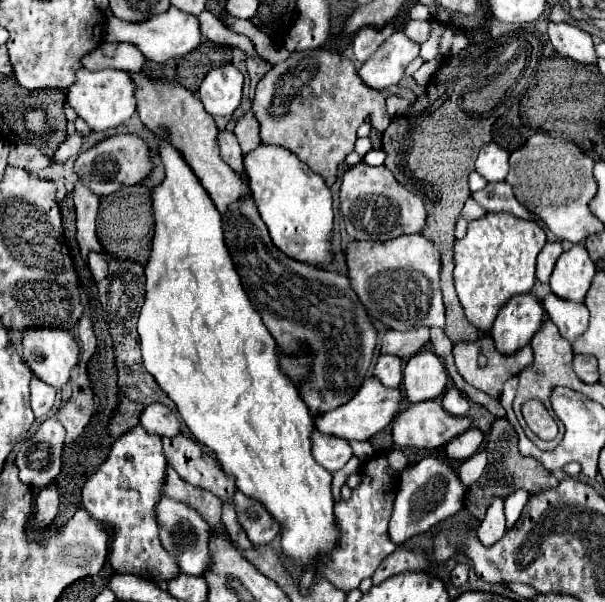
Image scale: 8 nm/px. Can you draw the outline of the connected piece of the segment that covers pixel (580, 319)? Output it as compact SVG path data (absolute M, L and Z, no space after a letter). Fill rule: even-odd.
M548 294L544 300L544 310L548 318L558 326L560 334L568 340L574 342L578 336L582 336L588 328L588 308L584 304L572 304L570 300L560 300L554 294Z

